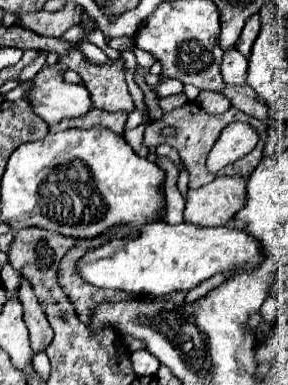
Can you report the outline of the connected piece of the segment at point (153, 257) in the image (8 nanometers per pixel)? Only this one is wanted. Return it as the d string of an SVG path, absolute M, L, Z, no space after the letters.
M150 222L138 238L110 238L106 244L88 250L76 268L80 276L100 288L124 290L126 294L168 296L178 290L192 290L202 280L218 272L234 272L238 268L256 266L260 262L258 242L232 226L198 226L190 222L168 224Z

